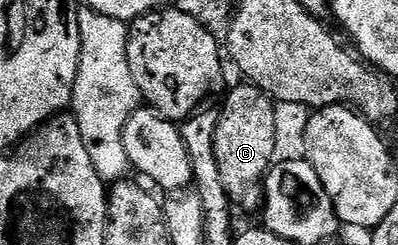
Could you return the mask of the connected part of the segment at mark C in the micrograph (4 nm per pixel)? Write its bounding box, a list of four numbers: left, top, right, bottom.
[213,83,276,210]

